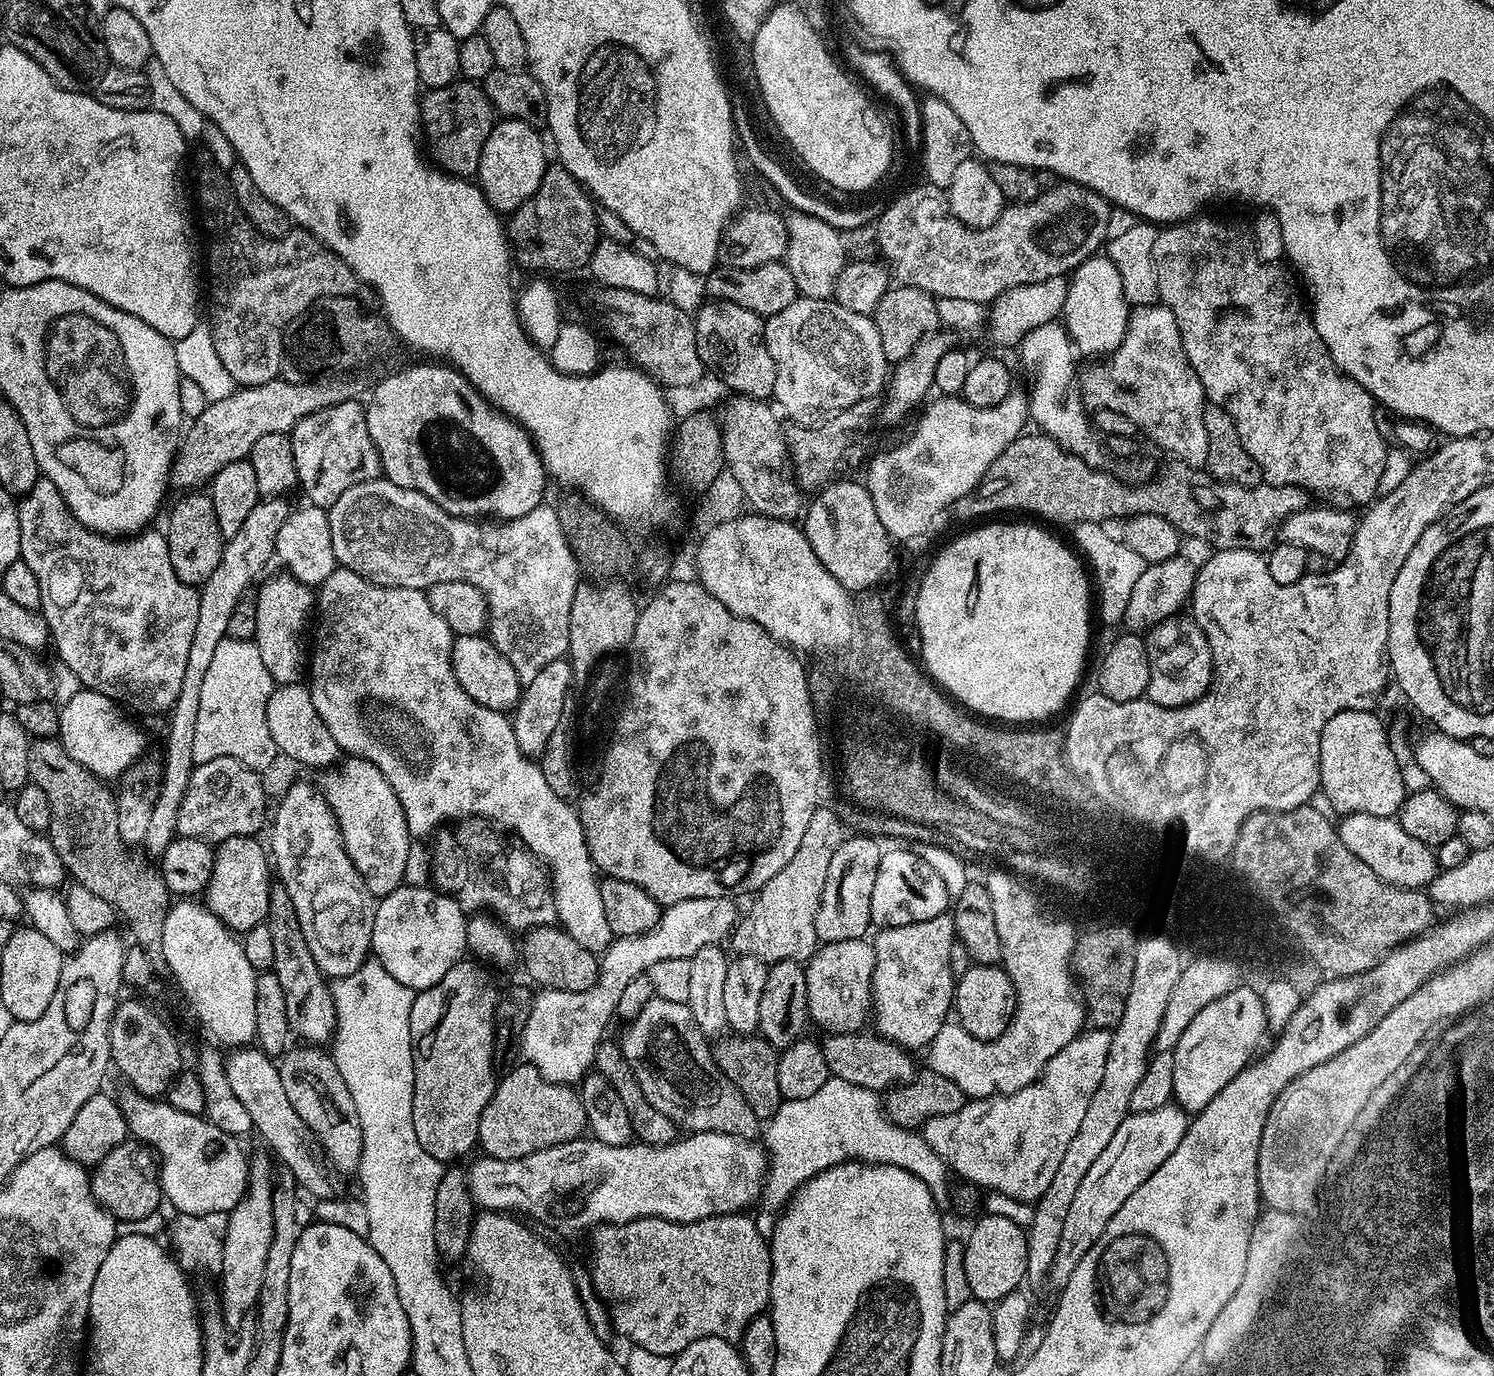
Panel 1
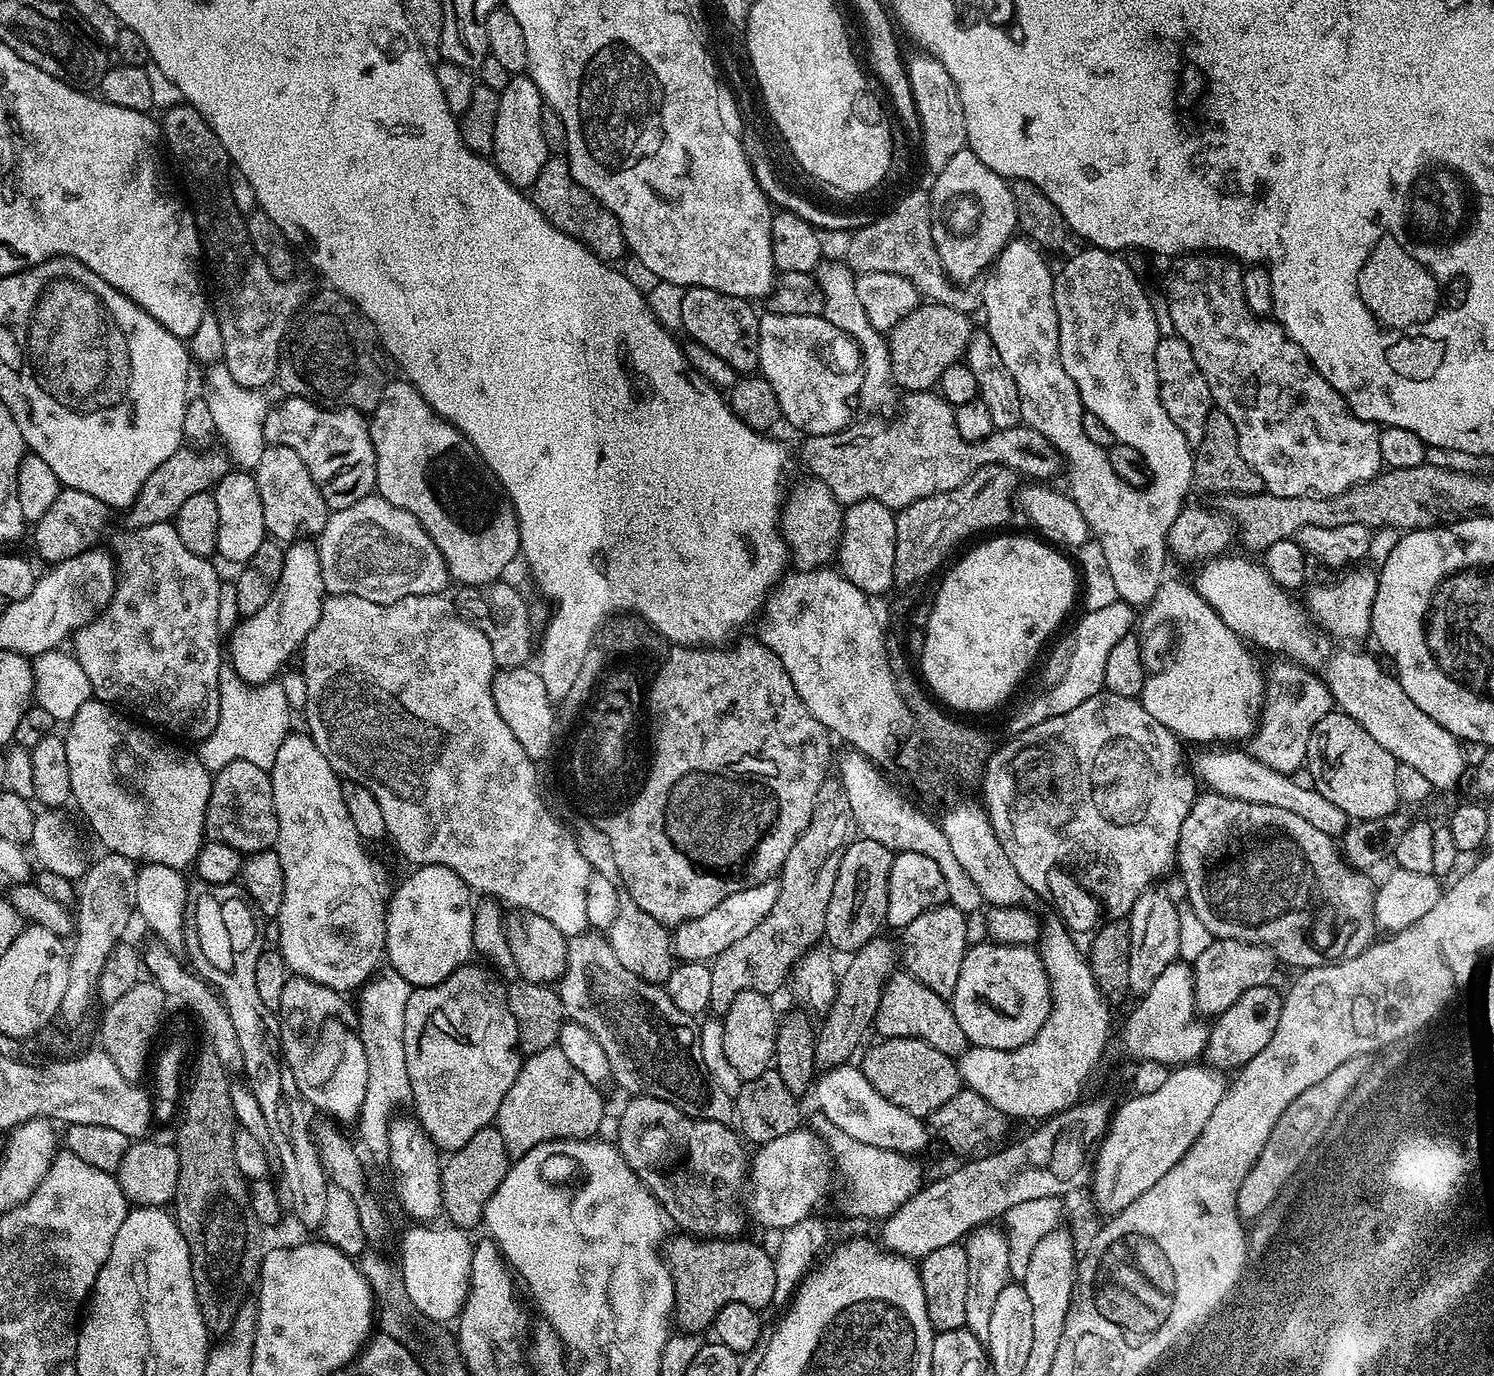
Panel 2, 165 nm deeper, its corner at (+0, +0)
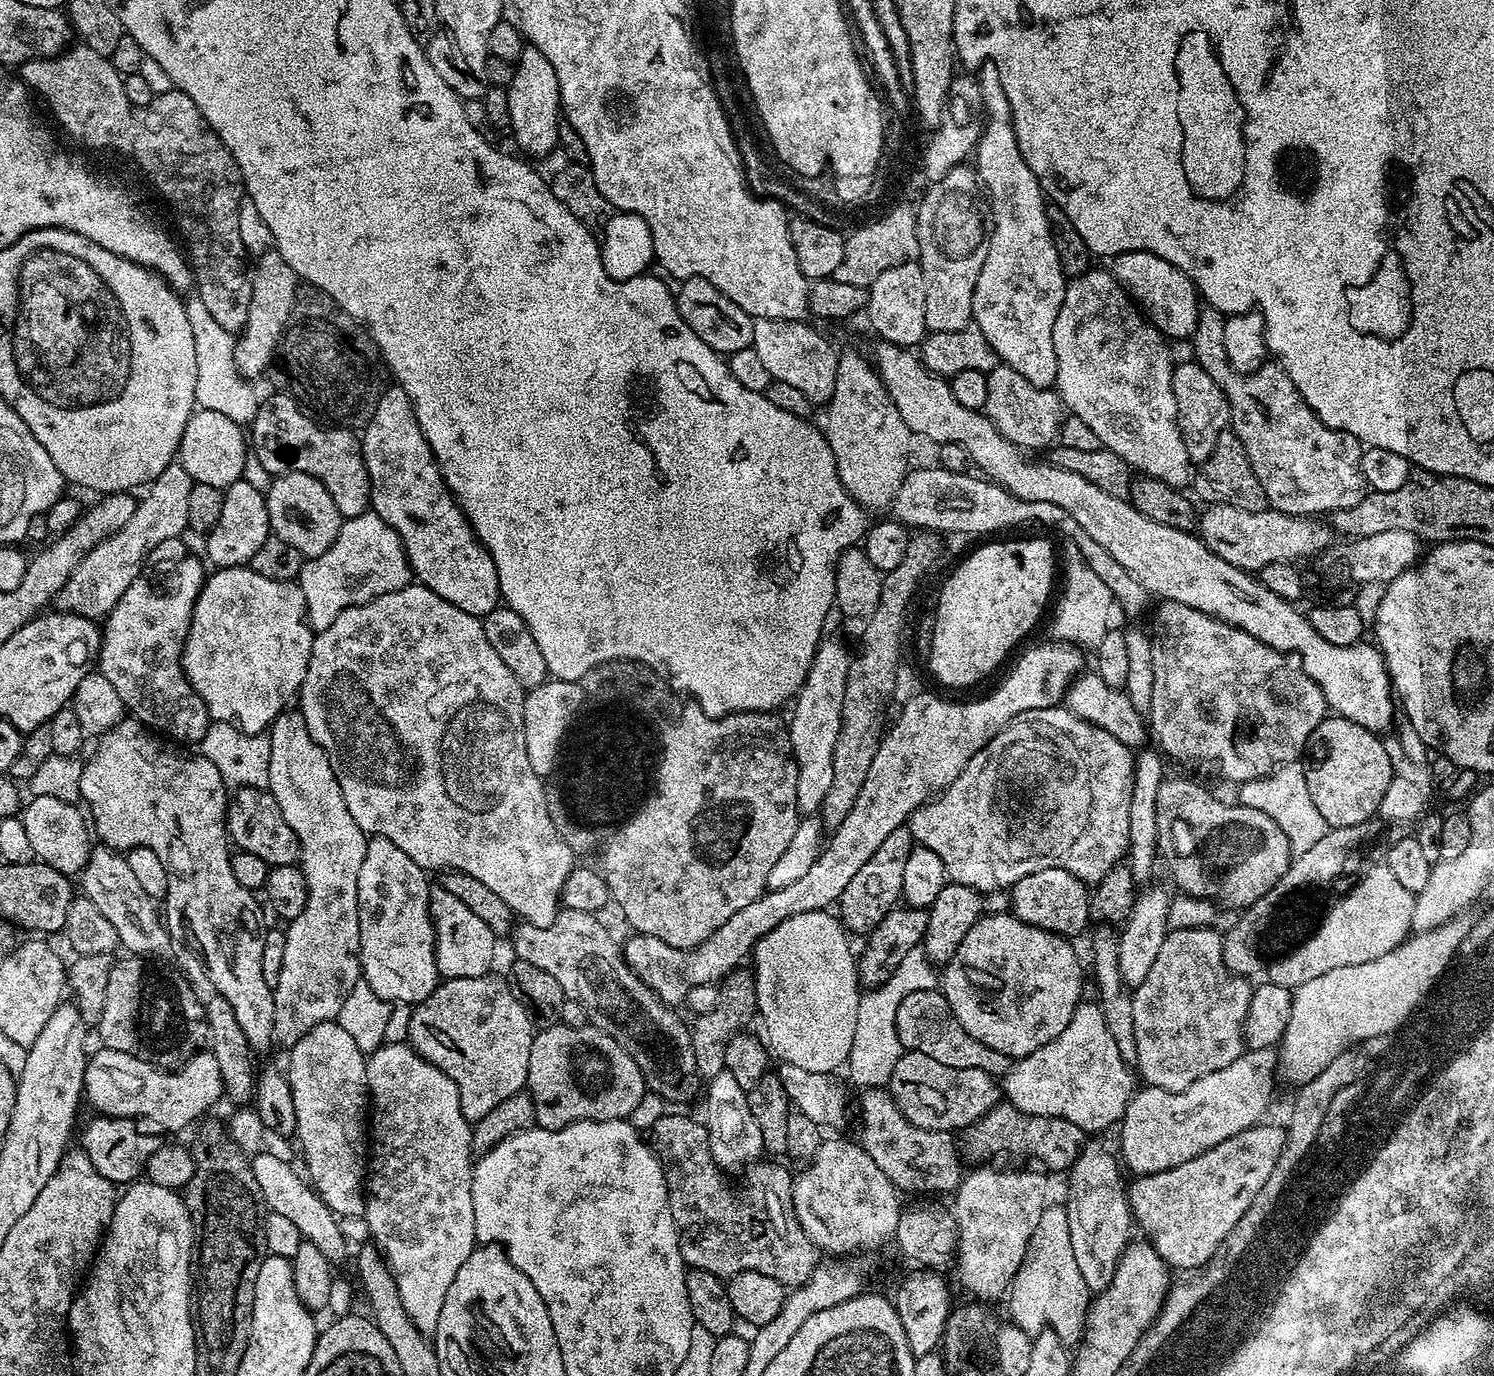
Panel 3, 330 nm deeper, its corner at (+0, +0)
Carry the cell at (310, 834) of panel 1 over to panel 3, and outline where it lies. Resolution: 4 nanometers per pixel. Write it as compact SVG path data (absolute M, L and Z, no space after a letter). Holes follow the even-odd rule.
M298 710L281 712L269 728L267 735L270 738L270 778L268 779L267 791L271 792L273 798L278 802L278 806L282 810L282 818L286 818L286 826L290 826L290 830L294 830L296 840L300 843L298 867L302 870L302 874L306 878L306 886L308 887L308 897L306 898L306 906L302 908L302 914L298 914L298 918L294 918L287 925L284 934L286 938L286 955L282 958L282 970L278 974L278 982L272 990L274 994L274 1030L276 1031L274 1040L277 1045L285 1044L285 1049L291 1050L298 1042L298 1038L305 1036L314 1026L318 1026L327 1020L335 1021L342 1010L342 1002L346 1002L346 994L350 994L350 990L354 990L354 986L362 979L360 970L358 870L362 870L362 862L366 858L366 846L368 845L369 837L358 826L358 822L354 822L354 817L350 814L350 810L346 810L346 798L342 798L342 790L338 786L338 778L334 778L334 770L330 766L328 756L324 753L324 748L318 746L318 742L314 742L314 738L309 732L309 727L306 726L304 716Z

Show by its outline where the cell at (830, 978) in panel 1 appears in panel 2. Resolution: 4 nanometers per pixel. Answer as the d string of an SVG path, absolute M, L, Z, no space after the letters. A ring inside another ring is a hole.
M907 970L894 971L884 982L874 1032L880 1038L918 1038L953 1058L959 1057L969 1047L966 1034L962 1034L962 1026L958 1026L958 1018L954 1018L951 1003L918 982Z

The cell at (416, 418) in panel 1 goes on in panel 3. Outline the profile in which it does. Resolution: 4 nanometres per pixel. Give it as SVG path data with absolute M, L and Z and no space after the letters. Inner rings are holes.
M398 386L385 387L370 422L362 429L360 448L364 451L372 487L371 511L379 514L402 538L404 547L408 549L408 564L412 568L413 577L434 590L438 598L446 598L450 606L458 606L458 610L466 610L466 614L471 616L489 616L501 603L494 558L481 544L471 522L460 508L460 503L446 486L434 454L422 434L422 426L418 426L412 399L406 394L406 390Z

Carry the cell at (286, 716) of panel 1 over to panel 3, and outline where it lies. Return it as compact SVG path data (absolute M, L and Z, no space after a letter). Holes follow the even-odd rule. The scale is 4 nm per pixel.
M374 836L366 846L362 870L358 870L358 902L360 903L360 970L362 979L383 1000L415 1006L427 998L442 977L436 965L436 935L428 909L430 883L425 869L398 850L390 838Z

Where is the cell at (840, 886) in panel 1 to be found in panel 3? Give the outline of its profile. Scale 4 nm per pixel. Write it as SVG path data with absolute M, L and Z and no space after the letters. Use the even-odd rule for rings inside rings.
M907 826L893 830L892 833L874 850L866 861L866 866L850 878L846 890L842 890L838 901L838 919L849 933L869 934L902 900L902 878L906 874L906 862L910 858L914 841Z

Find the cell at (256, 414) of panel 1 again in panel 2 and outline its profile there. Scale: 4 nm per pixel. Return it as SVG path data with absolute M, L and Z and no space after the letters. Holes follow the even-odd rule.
M182 446L146 482L142 482L142 490L134 498L134 502L128 505L126 515L128 515L129 529L145 528L155 524L163 524L171 521L178 514L178 506L190 498L190 494L202 494L209 491L215 484L230 471L230 461L228 453L223 450L217 452L195 452L195 447Z

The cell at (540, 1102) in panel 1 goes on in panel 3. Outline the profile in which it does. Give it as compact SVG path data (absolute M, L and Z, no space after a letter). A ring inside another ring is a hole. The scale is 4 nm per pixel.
M559 1022L549 1023L547 1026L535 1033L532 1037L532 1045L530 1046L530 1066L528 1067L528 1083L526 1091L532 1097L534 1102L534 1114L536 1115L537 1125L541 1128L565 1128L571 1124L577 1124L583 1120L628 1120L631 1112L643 1102L646 1097L646 1089L642 1072L638 1070L638 1064L634 1062L634 1058L630 1058L628 1051L621 1046L616 1039L610 1034L606 1034L601 1028L594 1028L591 1024L583 1024L575 1028L569 1024Z

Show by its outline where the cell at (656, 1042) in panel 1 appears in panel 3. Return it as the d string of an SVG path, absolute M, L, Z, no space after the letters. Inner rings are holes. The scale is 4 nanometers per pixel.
M564 908L557 914L554 918L554 922L550 922L550 926L534 926L533 924L525 924L523 922L517 923L515 927L511 929L510 941L512 940L512 948L516 953L514 953L515 959L525 960L526 962L534 962L534 966L542 966L542 970L546 970L546 974L552 975L552 977L557 980L558 986L562 986L565 997L574 1002L578 1002L578 1006L582 1006L582 1010L586 1010L588 1015L588 1023L594 1028L601 1028L606 1034L610 1034L614 1039L621 1044L622 1047L630 1054L630 1058L634 1058L634 1062L638 1064L638 1070L642 1072L642 1078L644 1079L645 1089L649 1093L652 1092L656 1096L661 1096L664 1100L669 1100L672 1104L684 1104L687 1100L692 1100L696 1096L696 1091L701 1091L702 1088L702 1077L698 1066L694 1062L694 1048L692 1046L692 1034L687 1023L683 1024L678 1017L675 1016L673 1009L669 1005L663 1004L662 1001L651 992L650 989L635 976L632 971L628 968L627 962L624 960L624 953L622 951L621 945L616 944L614 937L608 933L608 928L606 925L600 921L601 917L599 915L583 912L582 910L570 910L569 908Z

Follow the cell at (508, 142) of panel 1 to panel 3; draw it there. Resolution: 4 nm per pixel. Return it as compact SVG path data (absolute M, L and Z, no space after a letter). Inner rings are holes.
M525 46L514 65L514 78L506 89L510 106L510 136L516 139L519 151L525 157L548 156L557 151L560 139L558 126L562 122L560 107L560 91L558 78L554 74L554 66L542 54L542 50Z

